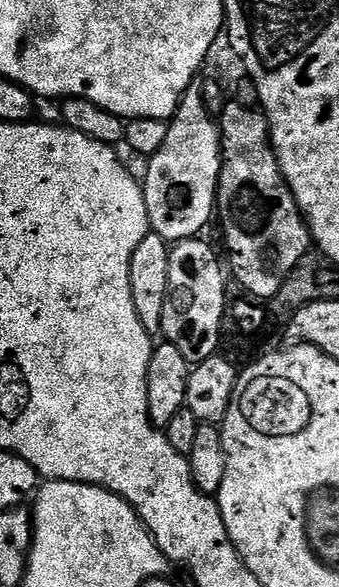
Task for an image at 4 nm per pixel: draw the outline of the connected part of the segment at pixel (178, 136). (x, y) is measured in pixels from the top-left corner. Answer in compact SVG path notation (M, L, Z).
M191 86L182 96L178 109L169 121L168 138L154 156L149 157L146 180L142 184L144 202L148 206L150 227L168 242L192 240L203 235L202 231L213 221L218 207L218 179L222 173L222 129L215 113L208 110L201 87Z

